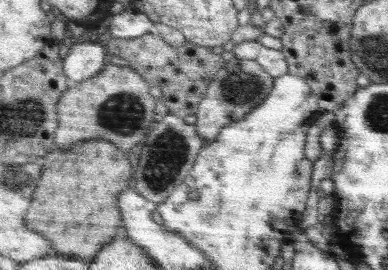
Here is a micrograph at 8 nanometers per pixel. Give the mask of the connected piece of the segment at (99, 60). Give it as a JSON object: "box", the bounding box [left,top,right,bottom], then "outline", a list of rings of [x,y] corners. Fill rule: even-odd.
{"box":[63,42,106,85],"outline":[[[76,42],[70,46],[63,60],[68,83],[73,85],[95,76],[104,67],[104,61],[106,61],[106,51],[102,47],[102,42]]]}

